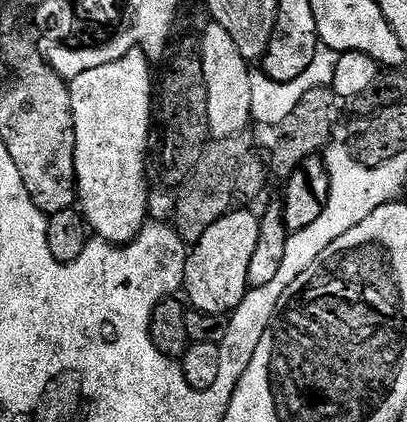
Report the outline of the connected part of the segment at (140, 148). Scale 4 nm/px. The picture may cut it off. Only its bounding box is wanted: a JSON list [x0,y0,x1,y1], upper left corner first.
[69,49,156,245]

